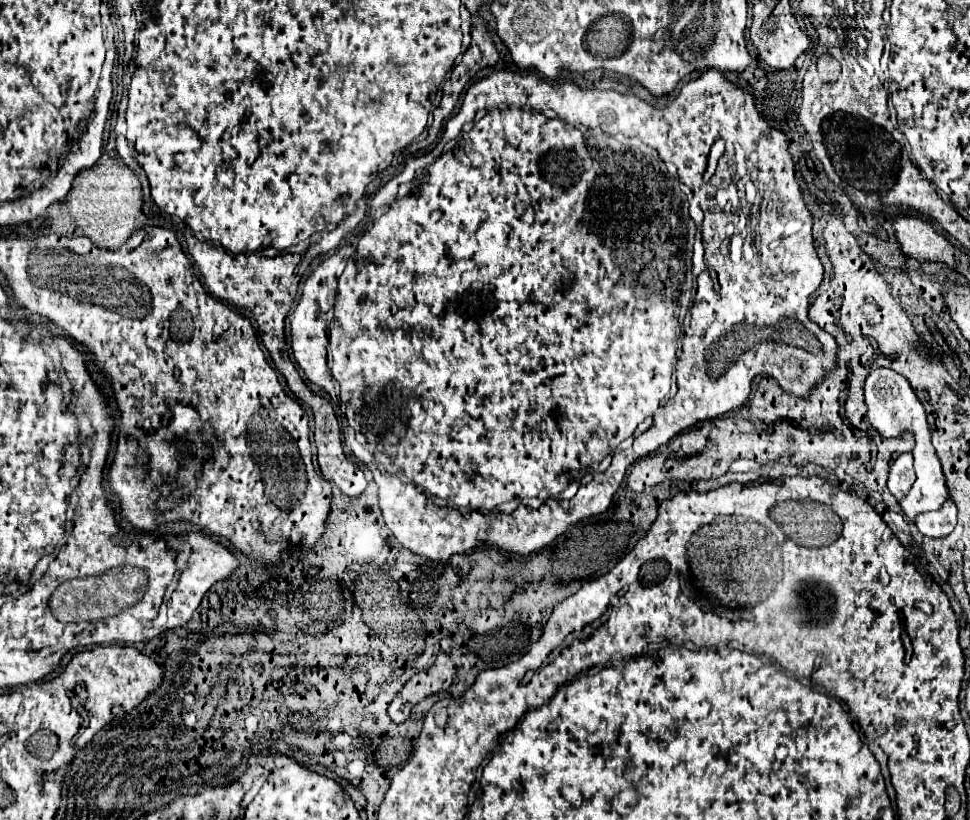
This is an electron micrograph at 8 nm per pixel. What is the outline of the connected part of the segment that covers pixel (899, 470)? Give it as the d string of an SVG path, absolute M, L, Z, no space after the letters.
M904 453L904 455L900 455L894 461L894 465L890 469L888 489L890 489L890 493L896 499L900 499L902 495L906 495L910 491L910 487L912 487L914 481L916 481L916 475L914 475L914 459L912 459L912 455Z

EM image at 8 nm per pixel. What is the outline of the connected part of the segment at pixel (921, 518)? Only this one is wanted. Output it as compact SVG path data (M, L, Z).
M948 499L938 511L922 513L916 519L916 527L926 537L946 537L954 529L954 501Z

